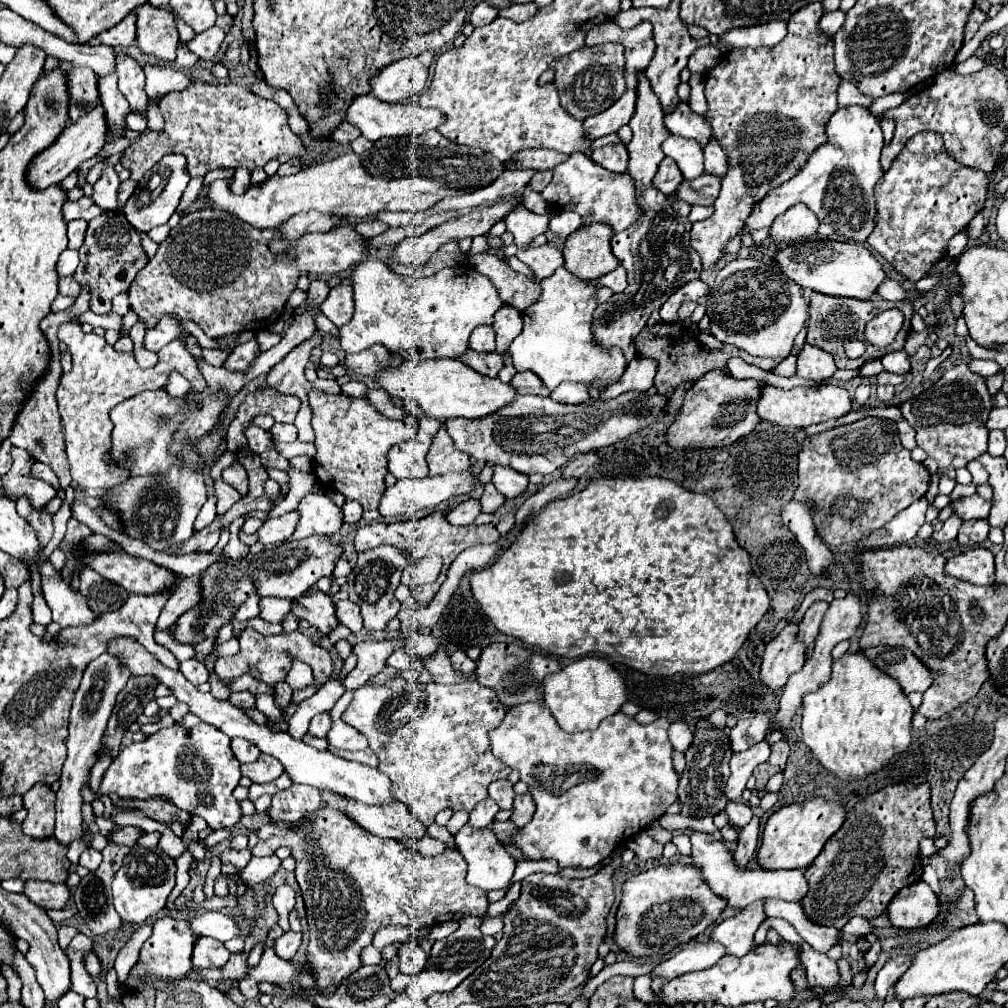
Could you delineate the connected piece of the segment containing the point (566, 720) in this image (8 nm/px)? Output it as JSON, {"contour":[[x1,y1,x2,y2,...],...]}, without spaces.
{"contour":[[585,656,563,666,559,674,555,672,543,680,543,700,565,732,585,732,595,730,603,718,619,712,627,694,621,674,605,658]]}

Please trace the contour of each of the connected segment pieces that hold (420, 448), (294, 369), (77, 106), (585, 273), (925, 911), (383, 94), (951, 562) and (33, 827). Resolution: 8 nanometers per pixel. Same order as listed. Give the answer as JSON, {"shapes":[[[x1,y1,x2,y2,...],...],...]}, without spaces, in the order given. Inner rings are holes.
{"shapes":[[[423,418,419,422,419,434,407,442,395,444,389,452,389,472,395,478,425,478,427,476,426,455,435,432,441,422]],[[315,332,309,340,293,348,275,368,271,368,265,384,279,390,281,394,293,394,301,402,307,402,307,392,313,389,325,389,330,394,341,393,341,387,333,380,317,379,309,382,305,377,305,365,309,360,309,354,315,346,321,344,323,344,323,334]],[[61,64,69,78,69,92,71,92,71,120,79,120,83,114,93,110,99,98,97,90,97,74,91,68,79,68,73,64]],[[607,224,581,226,563,246,565,268,581,280,597,280,619,266,611,252,613,230]],[[923,882,901,888,887,906,887,918,895,928,919,928,937,916,937,894]],[[413,56,391,62,371,78,371,94,383,102,401,102,419,94,427,82,427,68]],[[981,546,949,558,945,564,945,572,947,576,955,576,977,586,995,584,993,554]],[[35,784,23,794,27,818,21,828,31,838,51,838,55,826,55,794,47,784]]]}

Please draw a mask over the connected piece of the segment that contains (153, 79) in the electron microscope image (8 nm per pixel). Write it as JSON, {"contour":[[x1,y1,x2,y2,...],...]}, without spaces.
{"contour":[[157,64,145,66,145,76,147,76,145,92,149,96,149,110,147,110,149,128,161,132,165,120,159,110,159,100,163,98,163,94,169,94,173,90,185,90,193,82,193,78,173,66,157,66]]}

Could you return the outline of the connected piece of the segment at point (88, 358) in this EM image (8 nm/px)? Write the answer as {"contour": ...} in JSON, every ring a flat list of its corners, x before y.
{"contour":[[63,322,57,332,59,340,69,346,69,352,73,356,73,368,71,372,63,374,59,388,57,388,57,402,59,402,59,414,61,424,65,432,65,444,67,444,67,458,71,462,71,476,73,480,83,488,111,488,127,478,127,470,119,466,107,464,107,452,111,448,111,430,113,424,109,420,111,408,115,408,119,402,145,392,145,390,157,390,167,386,167,378,171,370,181,372,189,382,191,388,201,392,205,386,205,378,199,374,197,364,193,356,187,352,187,346,183,340,173,340,159,352,157,366,143,370,137,366,133,354,117,352,113,346,105,342,103,336,85,334,77,322]]}

